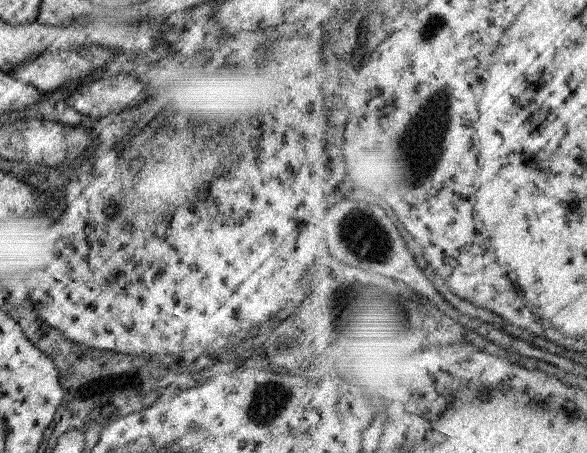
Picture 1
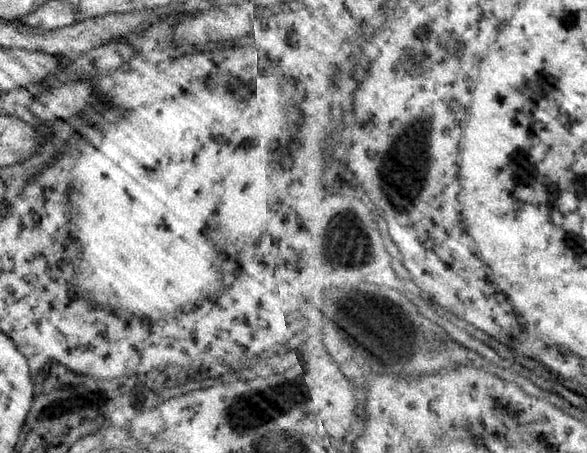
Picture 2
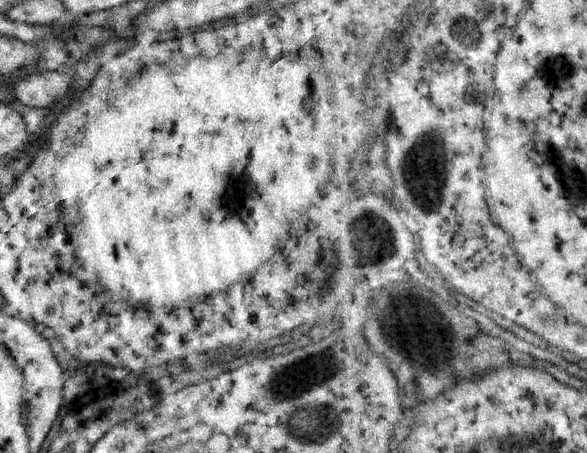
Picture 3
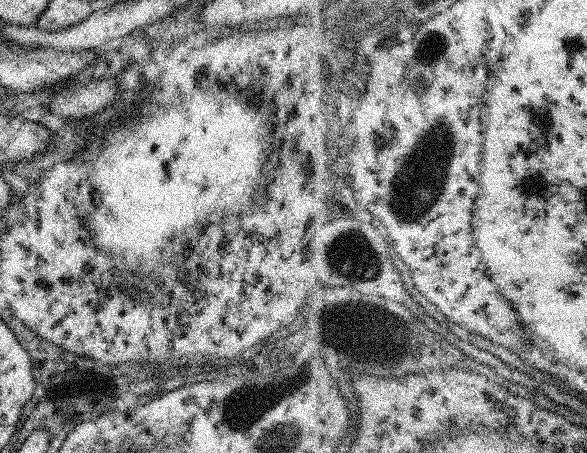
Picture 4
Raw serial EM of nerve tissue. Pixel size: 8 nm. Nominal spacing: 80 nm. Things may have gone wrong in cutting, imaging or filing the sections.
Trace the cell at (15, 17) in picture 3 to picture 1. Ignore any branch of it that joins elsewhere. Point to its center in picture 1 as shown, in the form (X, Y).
(58, 7)

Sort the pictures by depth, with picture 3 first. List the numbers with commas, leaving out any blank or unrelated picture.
3, 2, 4, 1

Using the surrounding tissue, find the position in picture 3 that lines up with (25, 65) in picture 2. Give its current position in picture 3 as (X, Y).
(24, 63)

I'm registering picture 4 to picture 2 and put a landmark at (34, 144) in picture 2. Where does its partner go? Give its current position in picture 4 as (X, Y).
(27, 134)

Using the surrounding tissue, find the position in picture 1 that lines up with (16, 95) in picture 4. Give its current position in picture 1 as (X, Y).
(16, 85)

